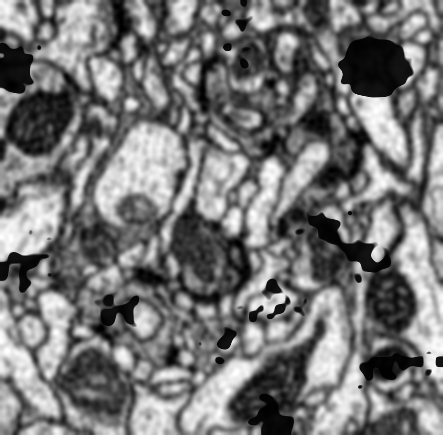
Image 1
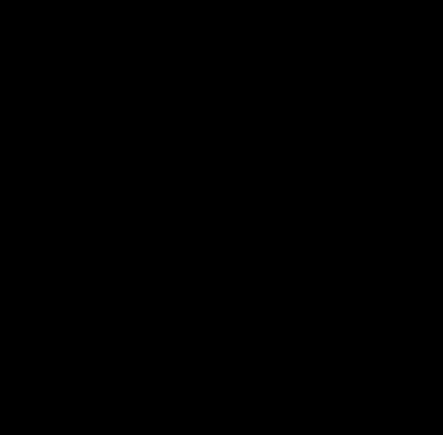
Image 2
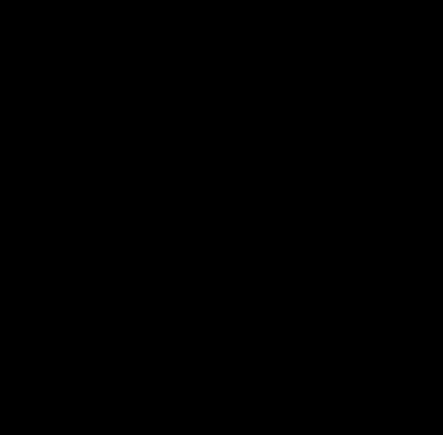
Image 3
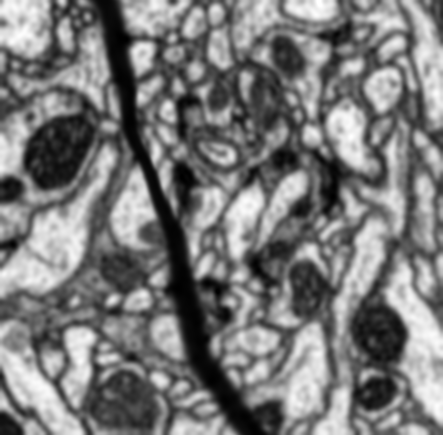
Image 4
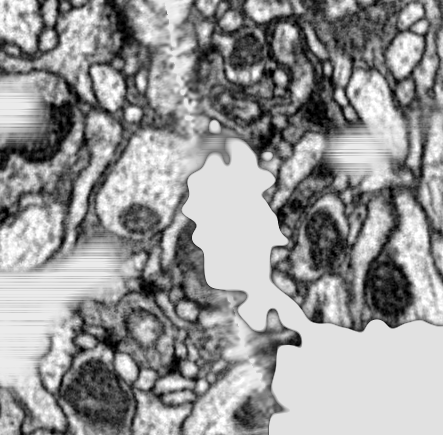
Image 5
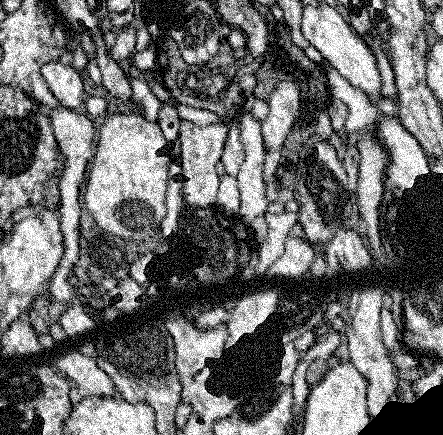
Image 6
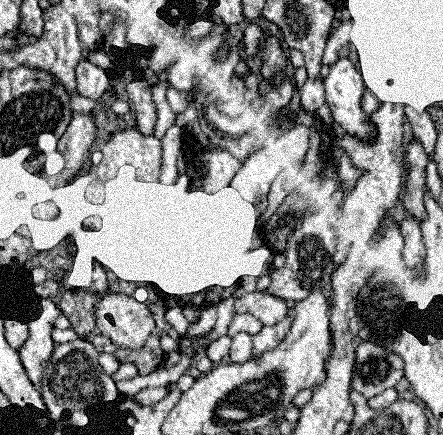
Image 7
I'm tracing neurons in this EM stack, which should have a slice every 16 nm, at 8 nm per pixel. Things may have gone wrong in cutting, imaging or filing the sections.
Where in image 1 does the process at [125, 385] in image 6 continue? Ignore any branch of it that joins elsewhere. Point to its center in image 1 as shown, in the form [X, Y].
[97, 397]

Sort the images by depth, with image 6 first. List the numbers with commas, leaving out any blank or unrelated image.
6, 5, 1, 4, 7

